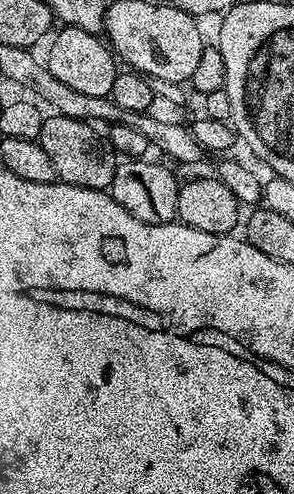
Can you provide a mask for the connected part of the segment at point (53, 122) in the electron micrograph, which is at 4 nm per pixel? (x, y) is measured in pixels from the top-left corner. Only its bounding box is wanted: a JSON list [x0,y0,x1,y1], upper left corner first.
[37,114,119,192]

